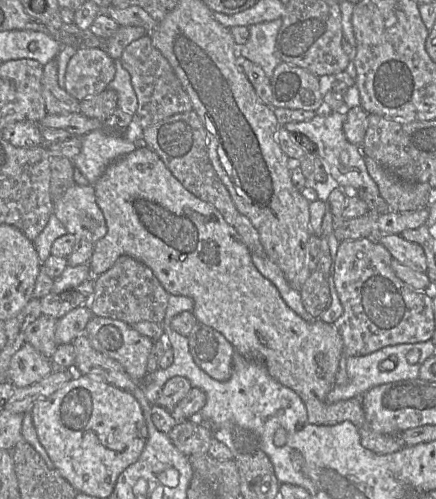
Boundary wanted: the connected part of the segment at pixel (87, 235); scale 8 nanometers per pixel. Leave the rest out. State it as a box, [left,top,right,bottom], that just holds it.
[53,183,107,244]

